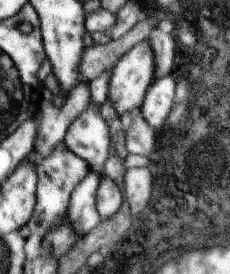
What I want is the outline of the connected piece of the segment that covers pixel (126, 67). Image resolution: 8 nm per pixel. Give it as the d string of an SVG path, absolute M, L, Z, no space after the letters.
M148 41L134 45L113 66L109 78L109 101L125 120L140 112L155 80L155 58Z

